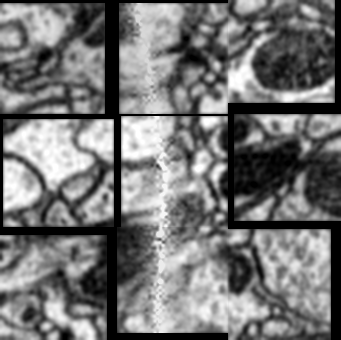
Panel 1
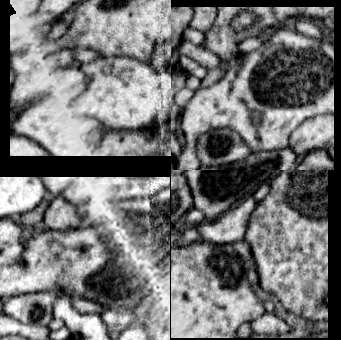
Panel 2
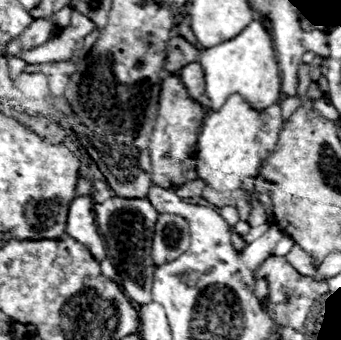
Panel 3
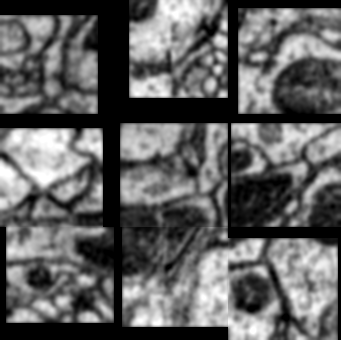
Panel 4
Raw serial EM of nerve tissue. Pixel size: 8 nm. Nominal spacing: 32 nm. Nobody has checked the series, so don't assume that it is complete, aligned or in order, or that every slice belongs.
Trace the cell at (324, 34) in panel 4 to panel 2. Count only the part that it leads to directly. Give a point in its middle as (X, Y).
(308, 28)

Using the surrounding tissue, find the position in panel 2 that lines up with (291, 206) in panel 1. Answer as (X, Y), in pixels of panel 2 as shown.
(267, 211)

